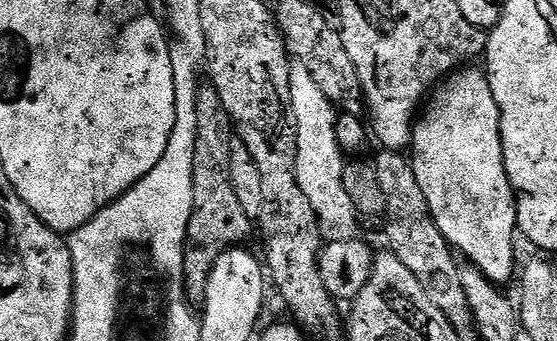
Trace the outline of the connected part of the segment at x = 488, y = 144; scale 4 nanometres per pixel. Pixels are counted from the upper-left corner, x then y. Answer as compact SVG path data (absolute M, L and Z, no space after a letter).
M459 69L446 76L446 78L442 80L438 90L430 96L429 102L426 104L426 107L428 106L427 112L425 112L425 107L422 114L418 116L417 122L414 124L411 132L409 158L413 165L413 173L417 173L417 185L421 185L421 193L425 193L425 201L429 201L429 209L433 213L433 221L437 221L437 229L441 229L441 233L445 237L447 244L458 252L460 256L463 254L464 257L467 258L464 260L466 260L470 266L478 269L490 283L504 285L503 283L510 281L511 274L515 271L515 235L517 239L515 190L511 188L511 182L505 173L505 165L503 164L503 146L501 145L501 133L499 132L499 110L497 109L497 101L493 101L493 89L489 89L489 81L482 70L471 70L475 69Z

